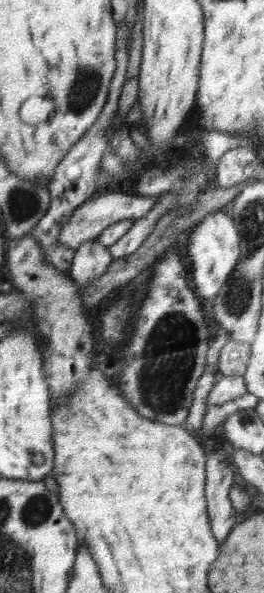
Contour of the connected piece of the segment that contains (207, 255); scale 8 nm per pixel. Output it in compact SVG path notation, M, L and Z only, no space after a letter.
M228 208L209 213L191 228L187 240L187 256L191 258L193 266L194 292L206 298L213 298L227 278L231 277L231 272L241 258L240 234Z

